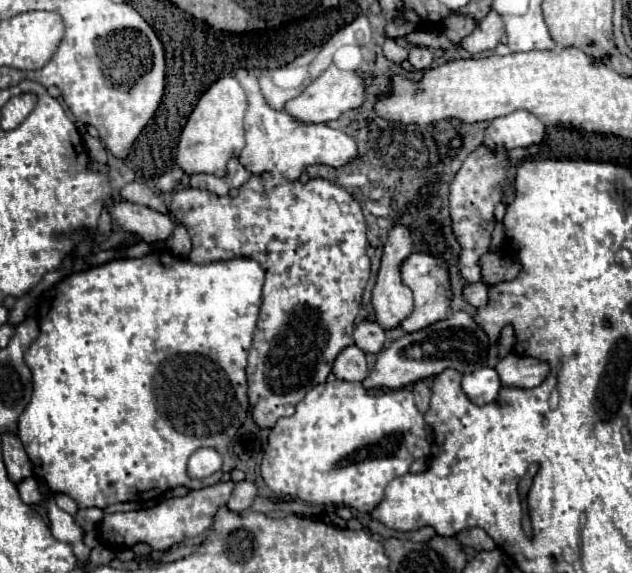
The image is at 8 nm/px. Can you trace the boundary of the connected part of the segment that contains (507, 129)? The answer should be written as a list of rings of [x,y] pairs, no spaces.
[[[517,110],[509,116],[491,120],[489,128],[485,130],[485,144],[489,148],[503,146],[509,149],[522,143],[534,143],[534,135],[544,134],[545,126],[537,116],[527,110]]]

